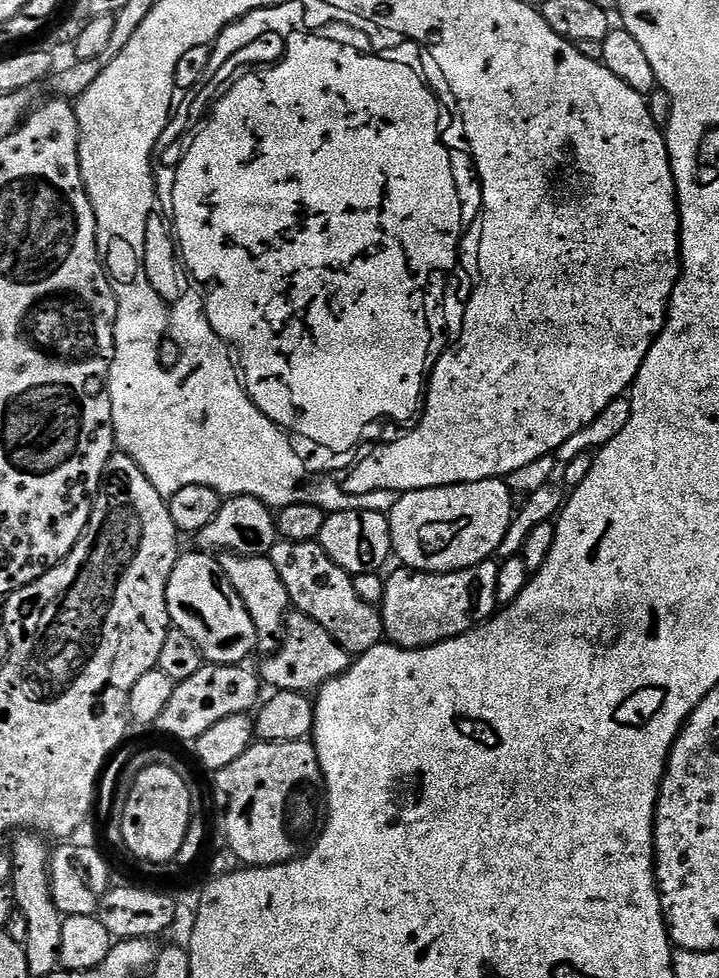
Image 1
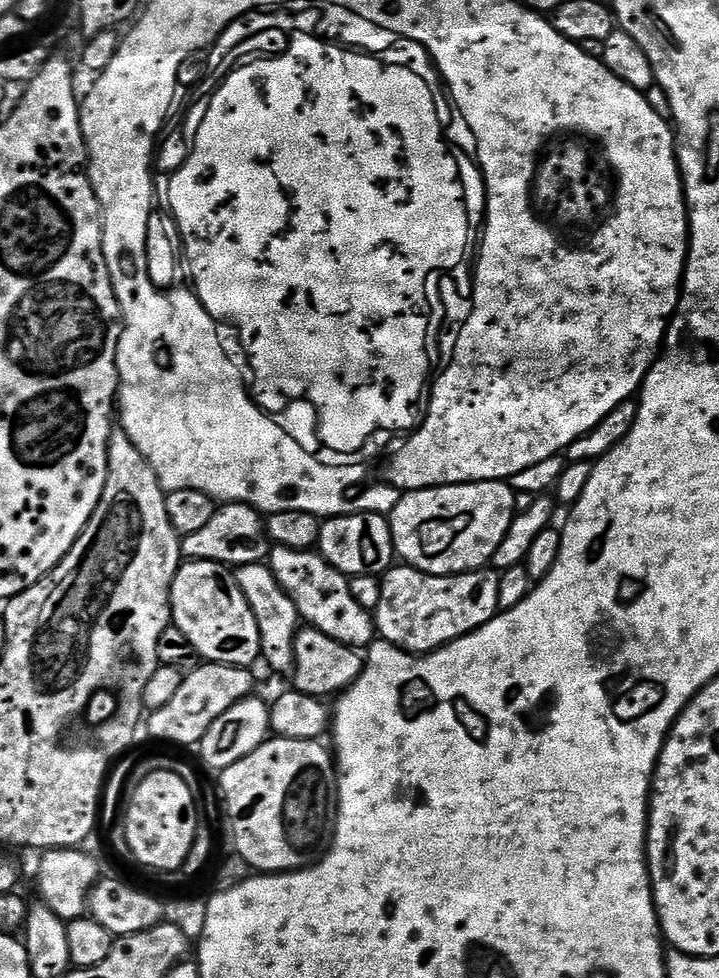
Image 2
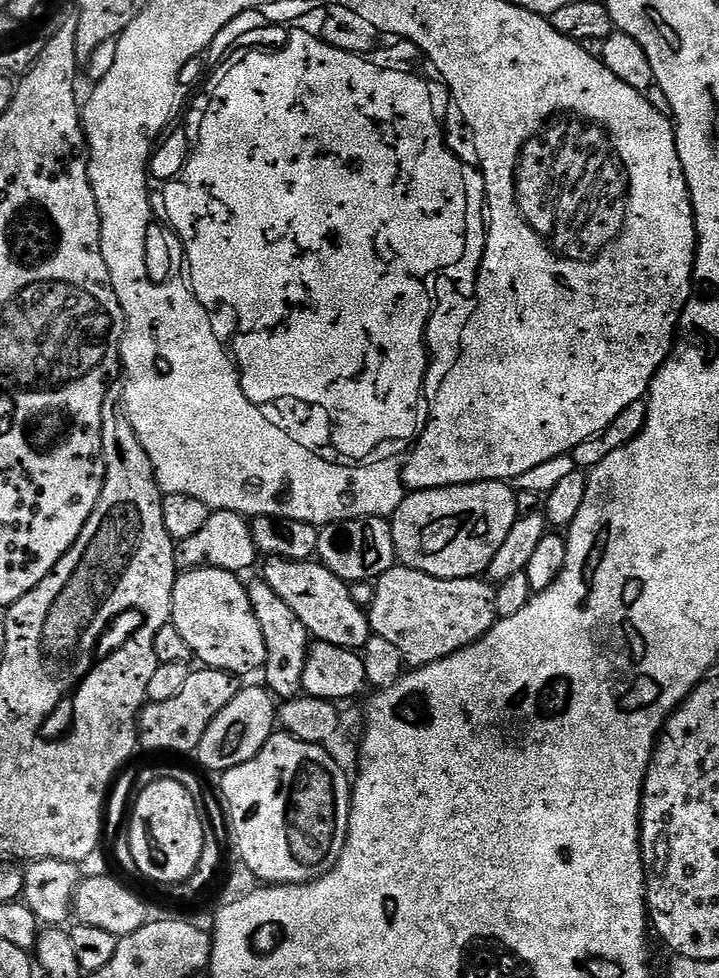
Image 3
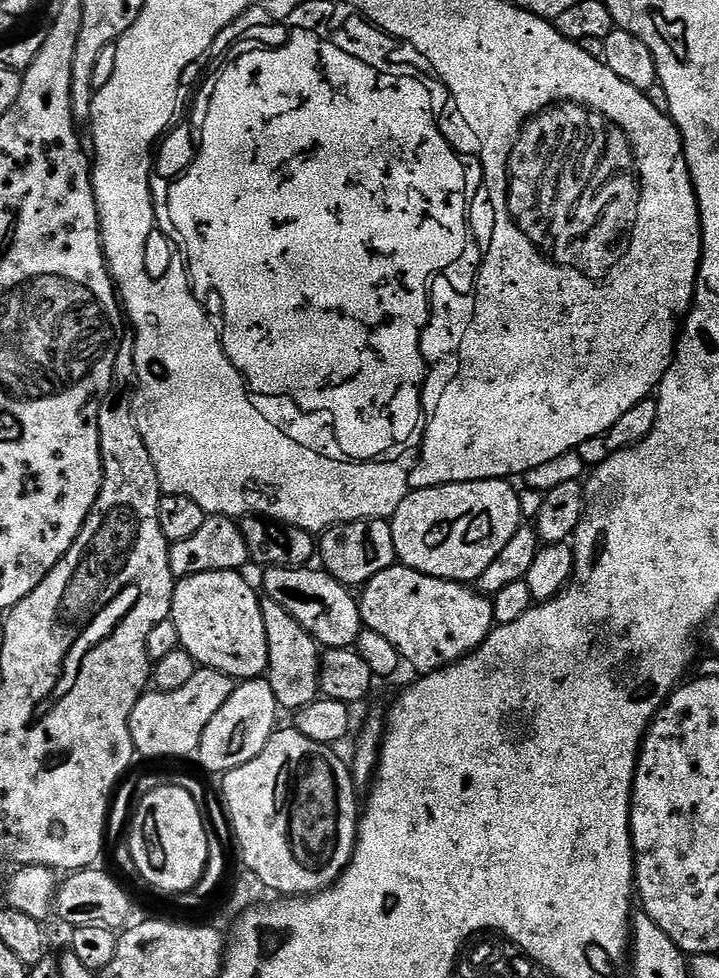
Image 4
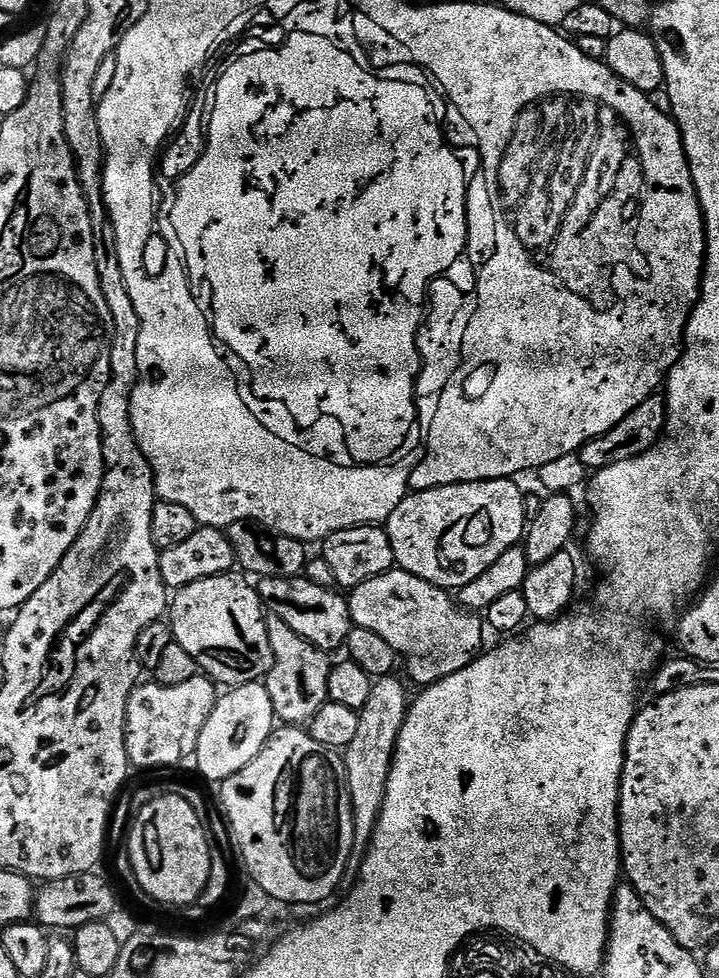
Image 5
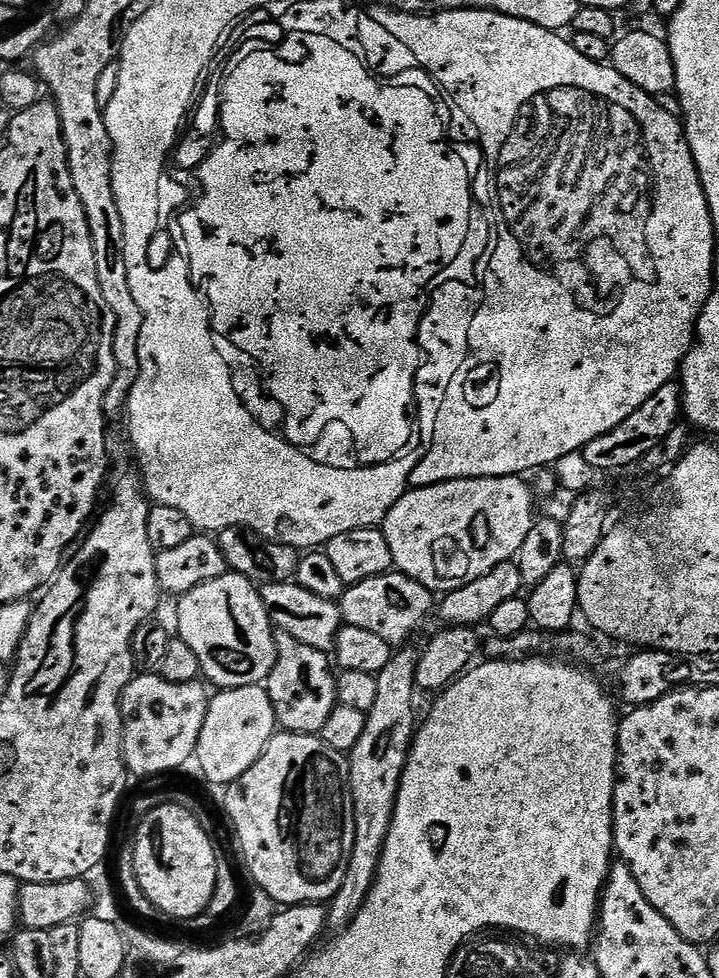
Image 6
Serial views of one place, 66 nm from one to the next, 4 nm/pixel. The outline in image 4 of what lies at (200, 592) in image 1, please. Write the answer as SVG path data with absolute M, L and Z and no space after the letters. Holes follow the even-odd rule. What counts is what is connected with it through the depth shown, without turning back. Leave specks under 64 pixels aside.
M239 571L203 572L185 580L176 580L170 617L174 626L178 626L181 649L190 653L197 665L218 670L237 682L255 680L268 671L268 647L266 626L262 626L261 597L258 592L256 596L255 590L240 575Z

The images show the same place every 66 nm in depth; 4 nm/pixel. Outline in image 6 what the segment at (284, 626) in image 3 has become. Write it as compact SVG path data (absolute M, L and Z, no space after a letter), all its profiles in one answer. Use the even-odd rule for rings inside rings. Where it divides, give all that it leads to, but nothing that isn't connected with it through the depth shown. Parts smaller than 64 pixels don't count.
M276 632L276 661L270 670L266 687L274 706L277 725L286 732L301 732L307 736L320 733L326 726L326 718L337 706L335 671L328 669L329 653L314 650L290 634Z

